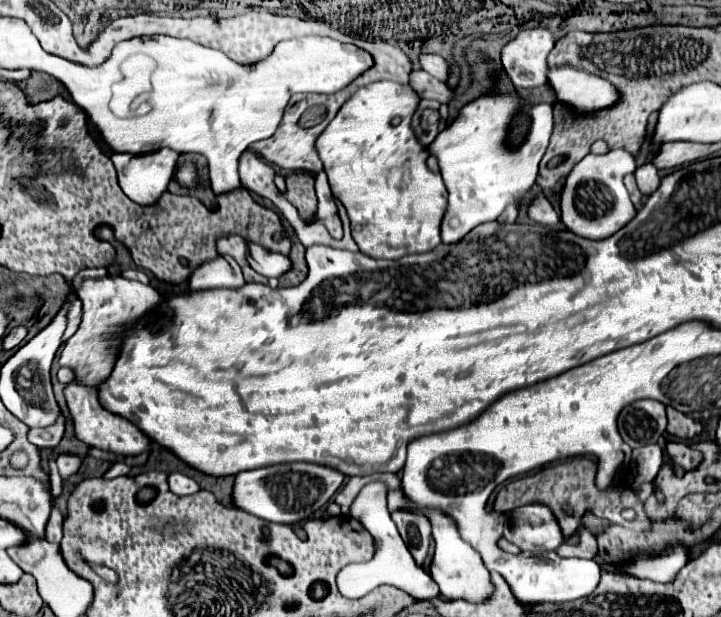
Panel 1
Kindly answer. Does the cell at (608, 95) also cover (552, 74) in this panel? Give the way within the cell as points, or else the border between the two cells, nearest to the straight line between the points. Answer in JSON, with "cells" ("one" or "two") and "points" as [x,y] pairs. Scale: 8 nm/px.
{"cells":"one","points":[[580,89]]}

